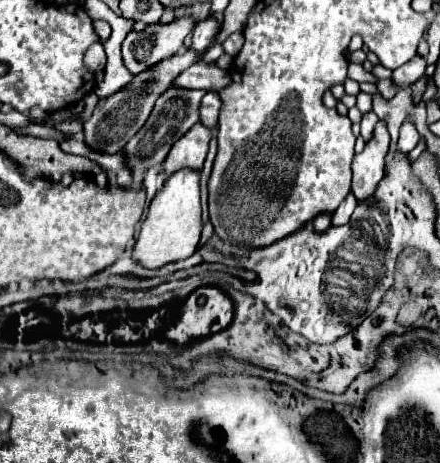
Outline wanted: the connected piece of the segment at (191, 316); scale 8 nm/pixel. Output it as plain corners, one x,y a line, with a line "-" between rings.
201,286
185,300
179,316
173,316
163,338
177,346
187,346
227,328
227,324
231,324
231,300
227,294
213,286

